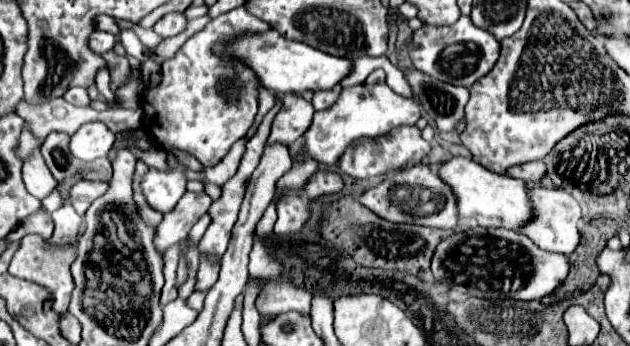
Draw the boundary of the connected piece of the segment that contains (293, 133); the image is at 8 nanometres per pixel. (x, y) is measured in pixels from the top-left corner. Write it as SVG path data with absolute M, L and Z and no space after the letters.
M284 95L282 109L276 113L272 131L266 143L292 145L310 125L314 107L300 95Z

